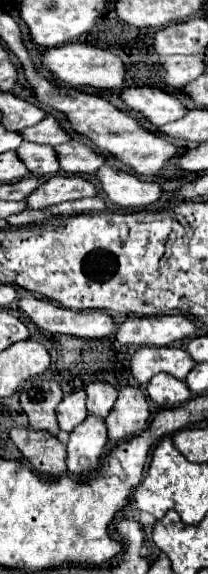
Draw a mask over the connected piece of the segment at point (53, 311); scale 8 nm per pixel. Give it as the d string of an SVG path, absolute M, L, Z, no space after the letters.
M24 294L18 306L30 316L30 320L52 334L70 334L80 338L106 338L114 332L116 322L110 314L100 310L90 312L74 312L62 306L56 306L48 300L34 298L32 294Z

